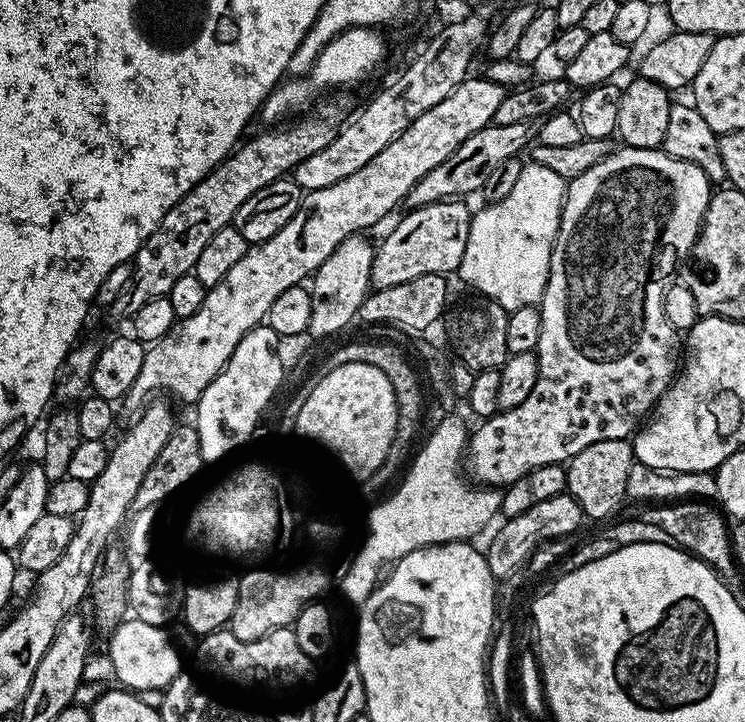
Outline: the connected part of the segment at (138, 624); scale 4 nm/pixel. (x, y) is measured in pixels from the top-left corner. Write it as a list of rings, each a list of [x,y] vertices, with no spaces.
[[[135,618],[125,619],[110,634],[108,656],[112,659],[112,672],[125,689],[139,694],[146,690],[163,690],[184,671],[186,661],[180,653],[180,644],[168,633],[167,627],[150,626]]]

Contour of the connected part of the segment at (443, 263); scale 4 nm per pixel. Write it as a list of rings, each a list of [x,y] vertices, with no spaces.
[[[463,199],[443,200],[430,206],[405,211],[404,217],[388,232],[381,244],[377,243],[372,257],[372,288],[398,286],[398,282],[410,282],[410,278],[422,278],[422,274],[452,274],[466,254],[466,238],[474,215]]]

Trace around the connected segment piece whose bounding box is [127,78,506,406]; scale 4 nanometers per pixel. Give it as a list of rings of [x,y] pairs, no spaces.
[[[466,78],[457,88],[450,90],[450,94],[446,94],[446,98],[438,102],[438,106],[430,106],[430,110],[426,110],[422,118],[414,118],[414,122],[406,126],[406,130],[402,130],[402,134],[398,134],[398,138],[394,138],[394,142],[390,142],[390,146],[386,146],[382,154],[375,156],[371,162],[366,162],[362,170],[350,174],[350,178],[342,178],[342,182],[334,182],[334,186],[325,186],[323,190],[307,193],[300,203],[298,214],[294,214],[294,218],[290,218],[290,222],[286,222],[286,226],[282,226],[282,230],[278,230],[274,238],[266,238],[266,242],[251,245],[246,255],[238,258],[238,263],[230,269],[230,274],[226,274],[222,282],[205,291],[202,306],[198,306],[194,314],[183,317],[173,324],[161,340],[147,345],[142,358],[142,370],[138,370],[138,378],[134,378],[134,386],[128,392],[127,399],[143,401],[149,394],[167,394],[173,401],[181,400],[188,406],[195,405],[206,386],[210,386],[210,382],[226,366],[238,342],[242,342],[250,329],[265,323],[270,306],[274,306],[278,294],[303,285],[318,271],[322,262],[326,262],[326,258],[330,258],[330,254],[334,254],[334,250],[338,250],[338,246],[346,242],[346,238],[367,233],[367,228],[386,219],[396,207],[399,209],[418,178],[426,178],[426,174],[430,174],[434,166],[442,166],[442,162],[446,162],[446,158],[450,158],[450,154],[454,154],[454,150],[458,150],[458,146],[462,146],[462,142],[470,138],[470,134],[478,134],[478,130],[492,123],[506,90],[498,82],[483,78],[472,79]]]

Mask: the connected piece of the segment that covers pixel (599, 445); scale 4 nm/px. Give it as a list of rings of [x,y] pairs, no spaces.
[[[610,438],[606,442],[594,442],[594,446],[586,446],[586,450],[574,454],[574,458],[567,461],[567,495],[575,498],[578,506],[582,506],[589,521],[604,520],[607,516],[614,515],[619,510],[620,503],[626,500],[630,470],[636,463],[631,439]]]

